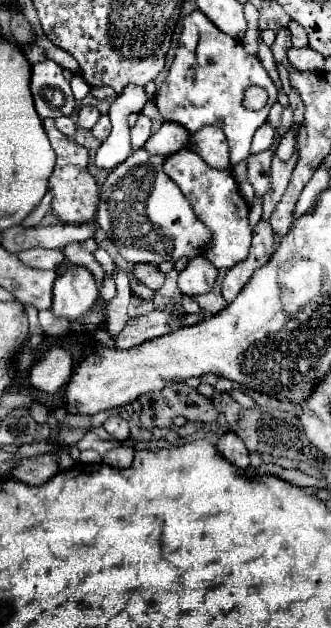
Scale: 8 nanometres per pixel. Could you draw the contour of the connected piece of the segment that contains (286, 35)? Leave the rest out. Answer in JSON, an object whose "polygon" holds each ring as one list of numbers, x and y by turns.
{"polygon":[[278,28,278,32,276,32,276,40,274,40,274,44,270,46,270,50,272,50,272,54,274,54,274,60,276,60,276,64,282,64,284,68,288,68,288,70,292,70,294,66,290,64,290,60,288,60,288,50,292,48,292,42,290,42,290,32,286,30,286,28]]}

